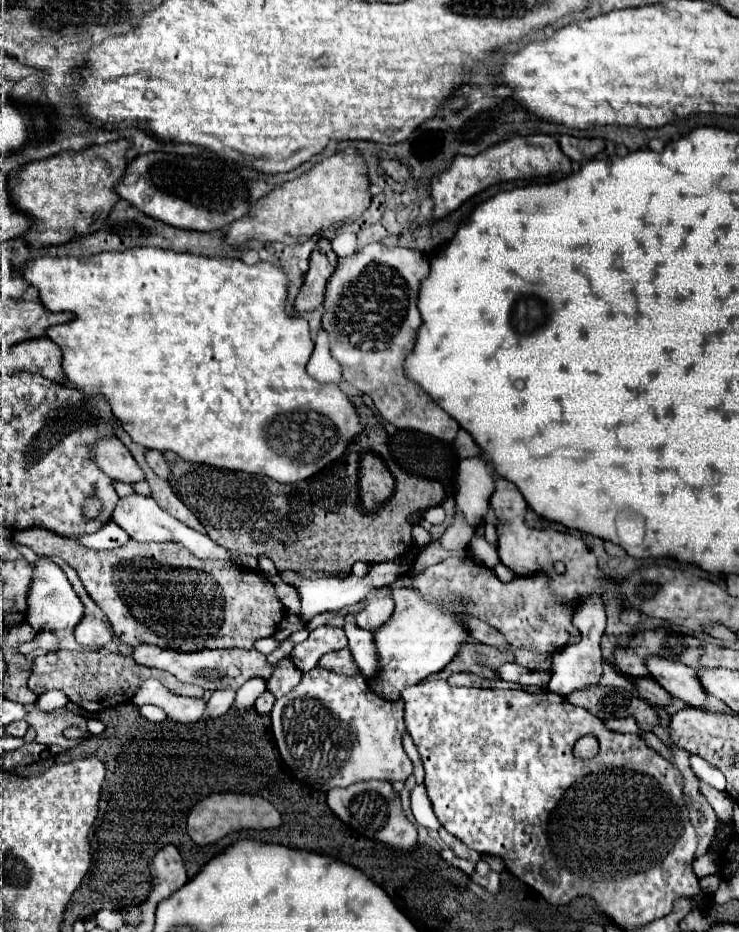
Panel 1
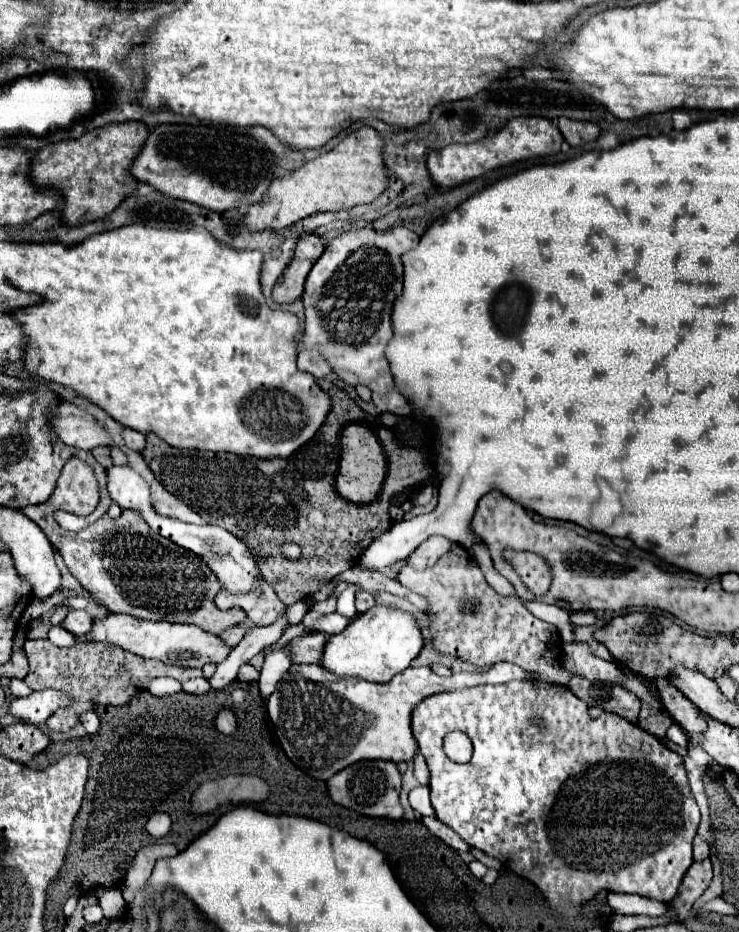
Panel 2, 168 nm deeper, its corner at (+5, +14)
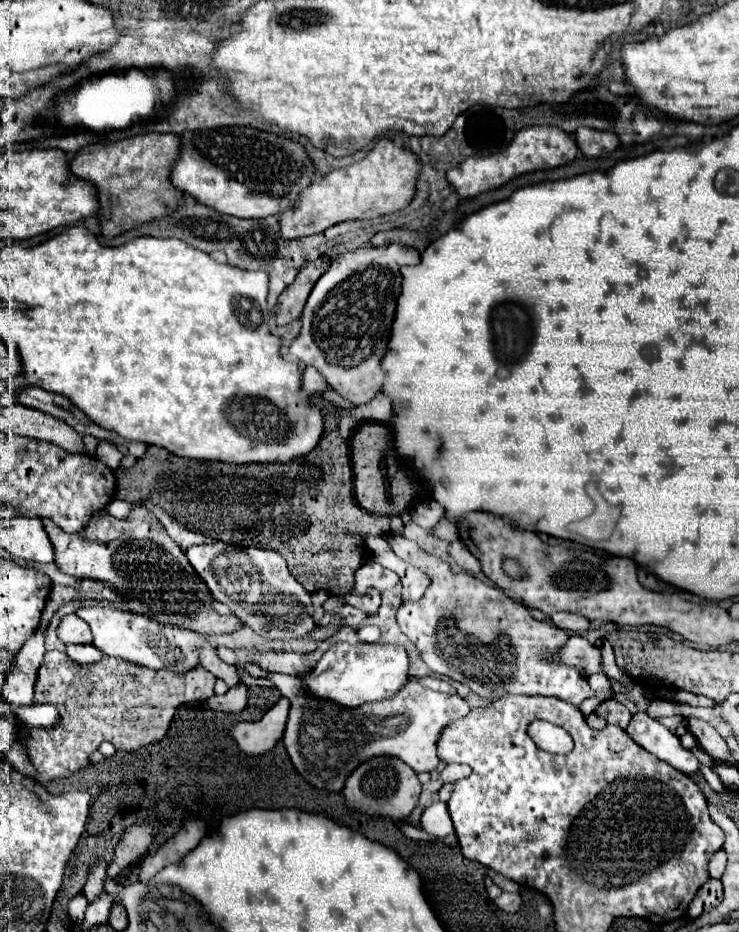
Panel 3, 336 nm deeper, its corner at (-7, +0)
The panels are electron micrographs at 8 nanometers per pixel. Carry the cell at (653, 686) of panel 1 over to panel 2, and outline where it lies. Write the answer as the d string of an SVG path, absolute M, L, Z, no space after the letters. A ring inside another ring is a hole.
M660 679L660 681L656 681L656 685L658 685L658 693L660 693L660 699L662 699L666 711L686 733L696 735L696 733L704 733L708 729L706 719L700 715L696 705L692 705L676 687L672 687L668 679Z

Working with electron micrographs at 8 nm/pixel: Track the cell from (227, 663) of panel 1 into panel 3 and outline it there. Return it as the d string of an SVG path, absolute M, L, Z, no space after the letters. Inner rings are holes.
M108 605L104 607L78 607L76 615L84 619L94 635L94 647L110 657L128 659L140 667L164 669L172 673L186 673L200 665L200 645L210 643L204 633L188 631L180 627L164 627L148 617L134 615L130 611L118 611Z

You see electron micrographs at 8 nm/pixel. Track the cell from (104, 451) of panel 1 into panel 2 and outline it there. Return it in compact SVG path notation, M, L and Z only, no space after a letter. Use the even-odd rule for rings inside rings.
M60 401L54 407L54 411L50 411L50 425L66 445L78 449L90 451L94 447L108 447L114 443L110 435L104 431L104 427L94 421L92 415L66 401Z

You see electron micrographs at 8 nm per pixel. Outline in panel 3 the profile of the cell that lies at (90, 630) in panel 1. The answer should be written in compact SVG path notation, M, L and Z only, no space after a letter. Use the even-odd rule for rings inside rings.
M66 615L58 625L58 637L62 643L78 643L88 645L92 643L92 631L88 631L88 625L78 615Z

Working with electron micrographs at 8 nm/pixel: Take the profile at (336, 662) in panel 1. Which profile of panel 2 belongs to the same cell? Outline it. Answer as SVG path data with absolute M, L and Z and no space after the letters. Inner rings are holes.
M304 633L288 641L284 649L290 649L292 663L318 663L324 651L326 635L324 633Z

